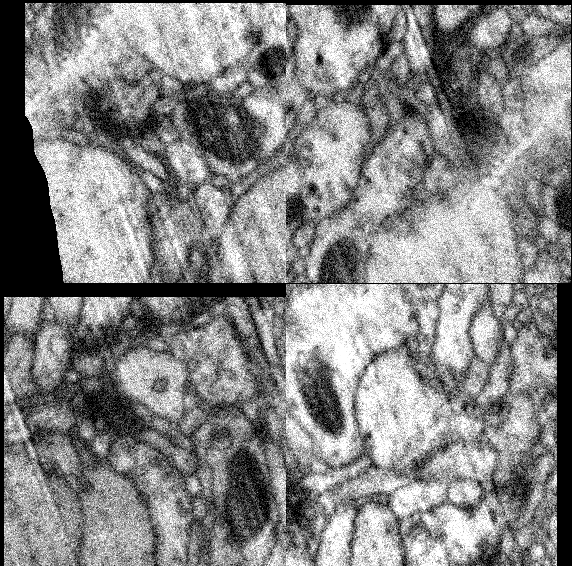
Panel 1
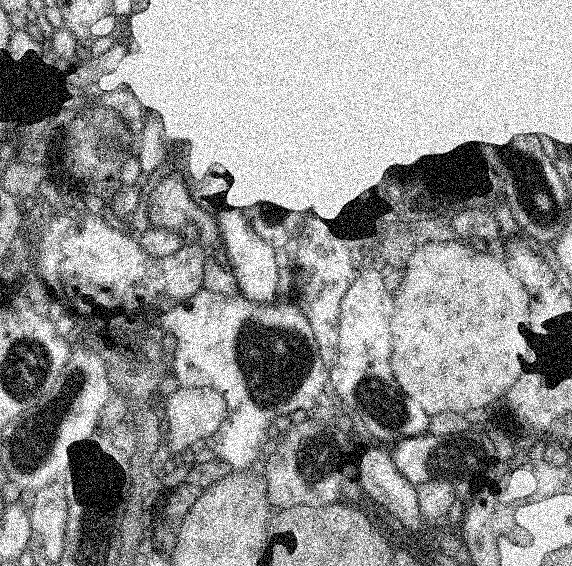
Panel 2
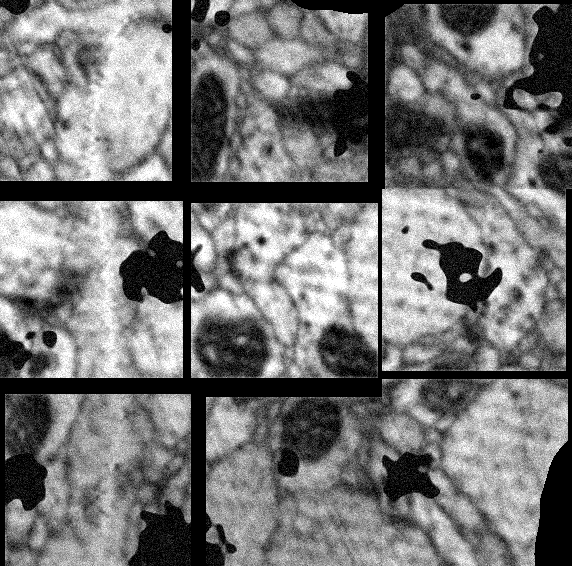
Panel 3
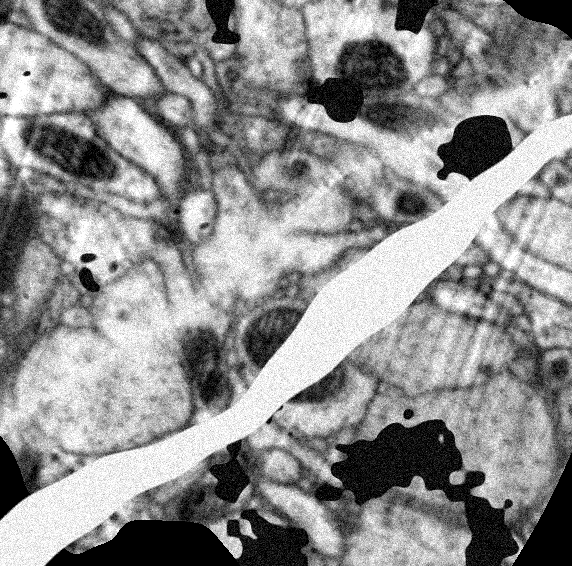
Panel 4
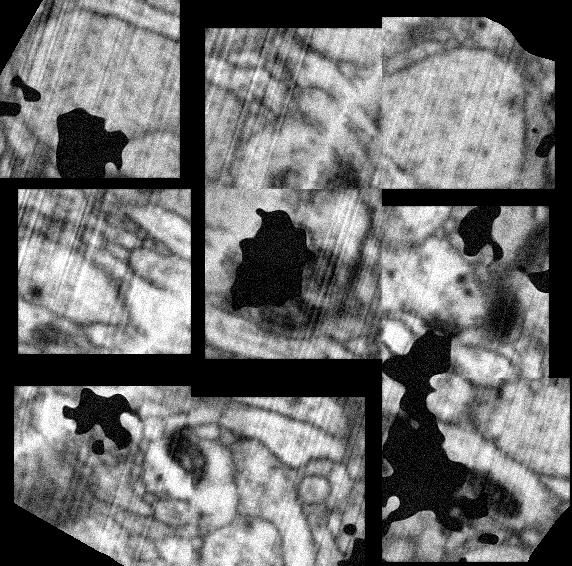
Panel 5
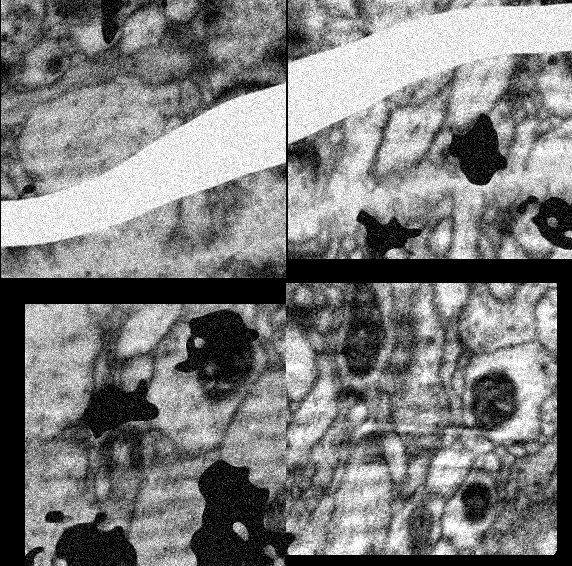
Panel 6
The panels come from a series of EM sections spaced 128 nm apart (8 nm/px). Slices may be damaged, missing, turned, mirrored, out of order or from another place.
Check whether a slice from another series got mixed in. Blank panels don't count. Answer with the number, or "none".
none

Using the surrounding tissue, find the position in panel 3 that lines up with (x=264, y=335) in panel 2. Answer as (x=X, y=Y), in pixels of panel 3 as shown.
(x=213, y=319)

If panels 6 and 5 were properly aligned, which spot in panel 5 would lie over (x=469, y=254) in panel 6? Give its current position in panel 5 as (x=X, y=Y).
(x=316, y=448)

